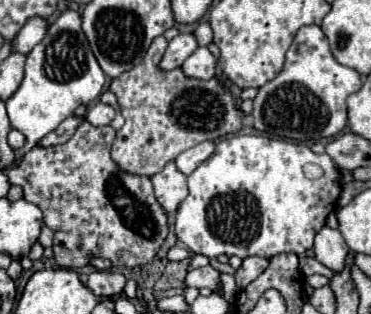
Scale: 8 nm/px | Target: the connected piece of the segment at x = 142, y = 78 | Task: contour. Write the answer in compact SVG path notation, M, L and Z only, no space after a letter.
M158 36L150 44L142 64L114 78L110 84L110 90L118 96L120 112L126 118L126 124L116 132L112 160L128 174L150 178L202 140L216 140L242 128L244 114L236 108L236 102L222 80L194 80L186 78L180 68L170 72L158 68L166 46L168 40Z

